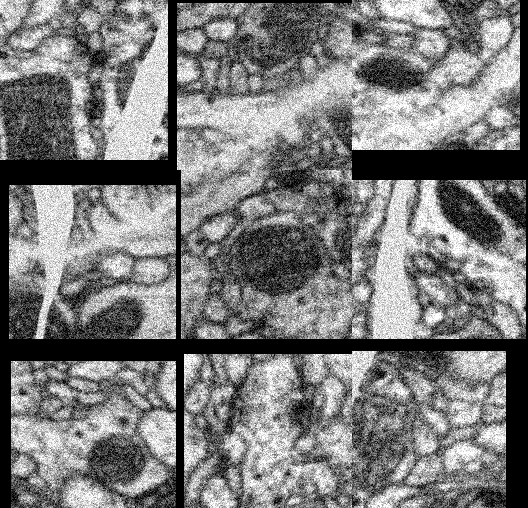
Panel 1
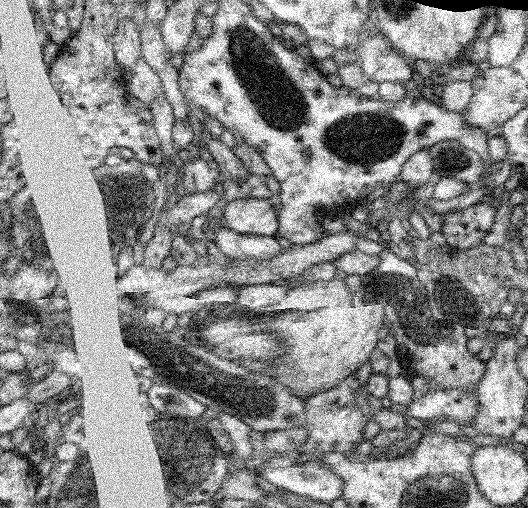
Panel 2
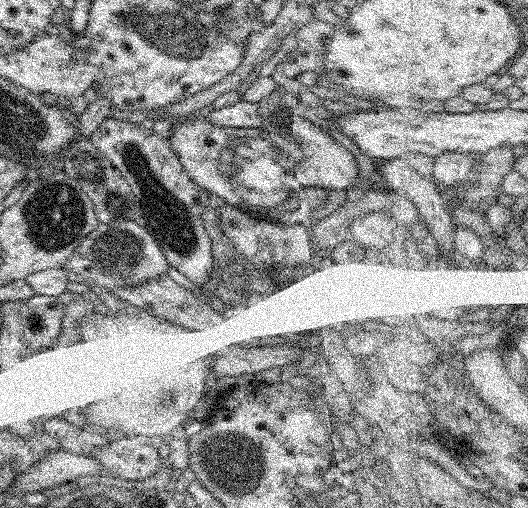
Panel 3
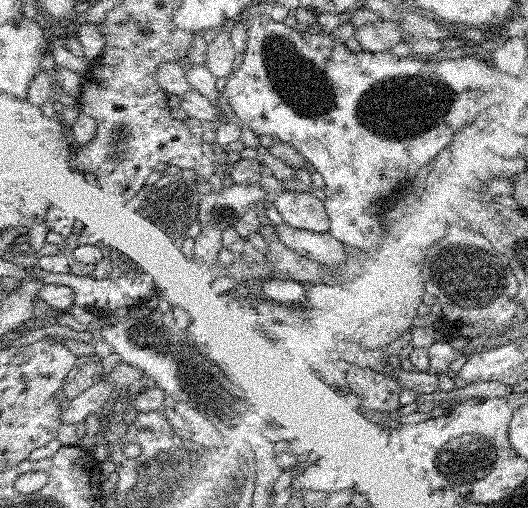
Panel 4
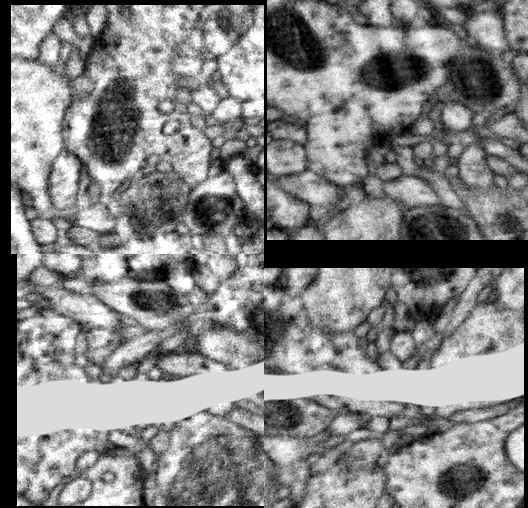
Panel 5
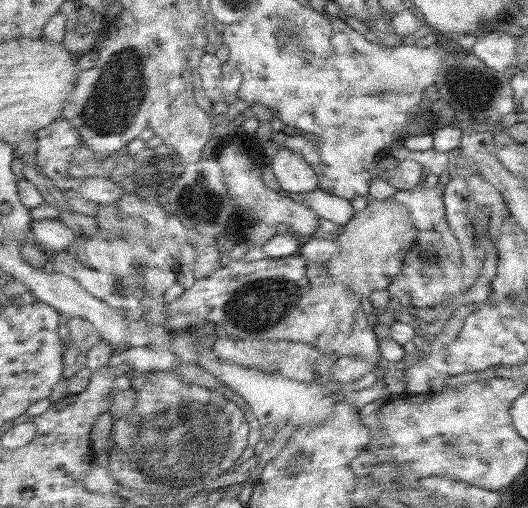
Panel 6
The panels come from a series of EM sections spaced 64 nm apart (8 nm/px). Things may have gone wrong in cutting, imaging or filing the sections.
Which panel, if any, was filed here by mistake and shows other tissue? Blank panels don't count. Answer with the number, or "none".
3

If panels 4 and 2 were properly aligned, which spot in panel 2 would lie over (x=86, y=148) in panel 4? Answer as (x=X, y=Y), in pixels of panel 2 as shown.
(x=3, y=120)

